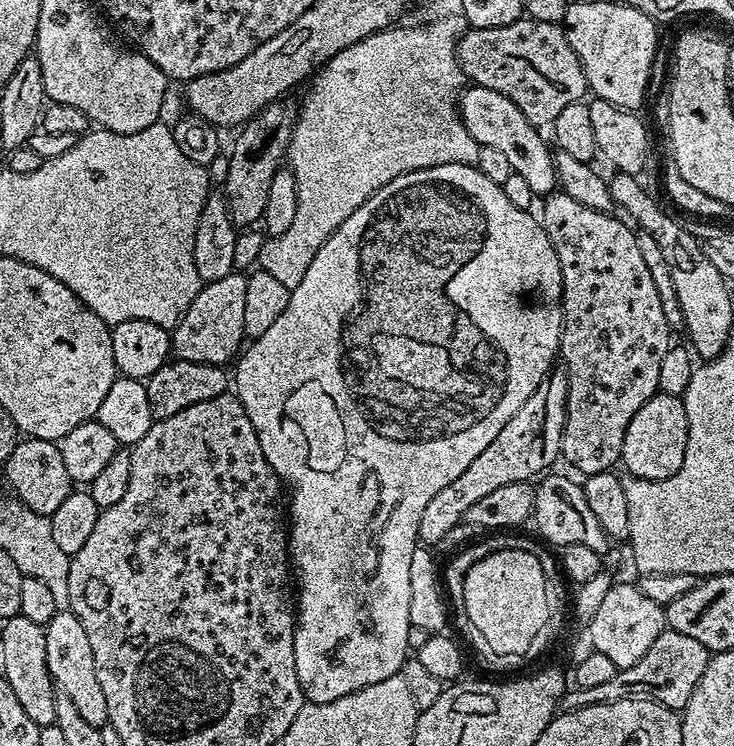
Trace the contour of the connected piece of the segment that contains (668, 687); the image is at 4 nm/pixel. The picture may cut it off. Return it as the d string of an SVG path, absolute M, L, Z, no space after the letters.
M666 628L634 666L619 669L614 678L610 678L605 685L588 688L573 687L565 691L562 704L565 709L571 710L645 696L678 712L684 708L686 702L690 702L690 694L694 686L698 686L698 678L702 678L702 670L706 670L709 659L708 648L702 646L702 642Z

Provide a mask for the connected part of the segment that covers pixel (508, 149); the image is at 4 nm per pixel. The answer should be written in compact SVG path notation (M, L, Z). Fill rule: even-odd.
M468 86L460 93L458 107L460 121L479 142L480 147L493 147L500 153L505 153L513 172L522 174L522 178L526 178L526 183L537 194L551 193L557 187L554 152L549 141L540 137L541 129L531 124L522 110L518 110L518 106L514 106L514 102L506 98L506 94L498 94L498 90Z

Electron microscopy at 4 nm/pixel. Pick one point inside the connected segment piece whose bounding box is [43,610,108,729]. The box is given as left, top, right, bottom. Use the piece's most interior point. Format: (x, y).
(70, 661)

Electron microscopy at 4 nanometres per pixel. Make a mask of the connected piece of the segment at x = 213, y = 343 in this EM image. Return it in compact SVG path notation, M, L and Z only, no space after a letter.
M218 278L218 282L204 284L194 302L190 302L188 309L180 315L180 320L171 329L171 355L186 362L231 365L237 359L246 340L243 328L246 286L247 282L230 282L227 278L226 282Z

